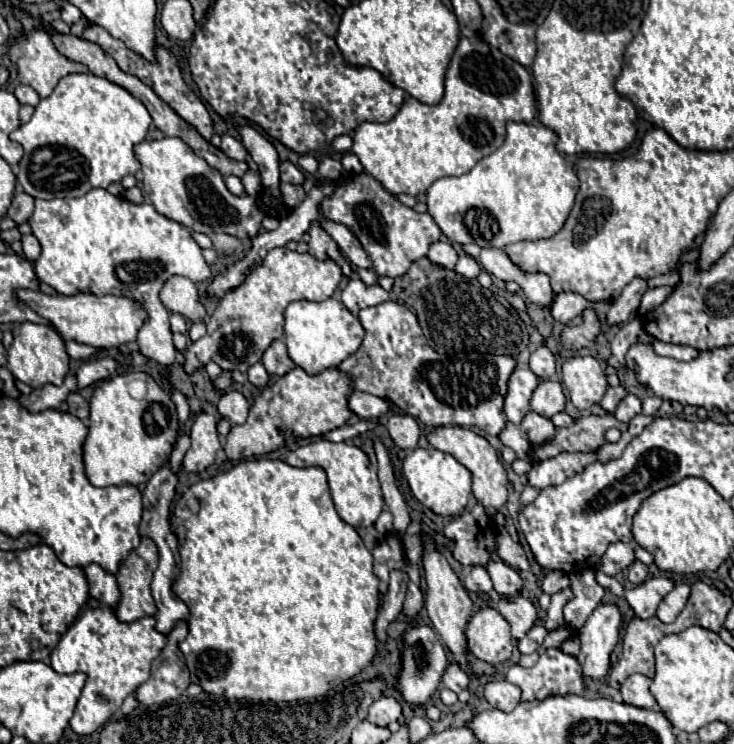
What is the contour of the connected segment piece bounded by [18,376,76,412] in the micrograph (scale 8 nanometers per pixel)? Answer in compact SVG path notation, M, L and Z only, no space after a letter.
M66 376L62 386L52 386L46 384L38 390L32 390L28 396L20 394L18 402L28 410L28 412L42 412L48 408L58 408L62 400L66 400L66 396L76 390L76 378L74 376Z

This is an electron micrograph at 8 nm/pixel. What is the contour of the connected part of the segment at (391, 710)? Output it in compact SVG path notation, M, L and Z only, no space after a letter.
M380 698L370 706L368 720L376 726L388 726L394 720L402 720L402 708L396 698Z

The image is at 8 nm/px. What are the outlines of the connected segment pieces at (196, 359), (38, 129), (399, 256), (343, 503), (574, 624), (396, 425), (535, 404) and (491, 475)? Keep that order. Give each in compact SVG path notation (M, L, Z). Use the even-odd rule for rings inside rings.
M288 248L270 250L264 262L248 274L244 284L220 300L206 324L206 336L186 348L184 372L194 374L194 370L204 368L208 362L216 362L222 370L246 372L262 358L272 340L282 338L286 306L296 300L328 300L338 288L340 278L342 268L330 258L318 260L308 252L298 254Z
M68 74L58 82L52 96L40 100L32 120L10 134L12 142L18 142L24 148L18 182L26 194L42 200L80 198L88 192L88 184L92 188L108 188L112 182L122 182L124 176L140 170L140 162L134 156L134 146L146 138L150 124L152 118L146 106L122 86L94 74Z
M368 172L352 174L344 182L334 182L334 194L322 200L322 214L338 224L348 226L362 242L374 262L374 272L380 276L402 276L414 260L428 254L428 246L440 240L440 228L430 214L418 214L404 206L394 194L386 192Z
M314 439L304 446L292 450L286 462L294 467L320 466L326 470L328 474L328 484L330 484L330 494L332 500L336 504L336 512L338 516L348 522L350 526L358 528L358 526L374 526L374 522L378 520L382 508L384 508L384 500L382 500L382 490L380 490L380 482L376 476L376 466L370 462L370 458L352 444L336 444L330 440Z
M594 570L570 576L570 590L574 596L564 606L564 622L568 628L578 632L580 626L586 622L586 618L602 602L606 590L596 582Z
M394 414L388 420L388 432L394 444L402 450L414 450L418 444L420 428L418 422L408 414Z
M542 380L530 398L530 408L544 418L552 418L554 414L562 412L564 404L566 396L558 380Z
M440 426L440 428L436 428L436 430L432 430L428 434L428 442L436 450L454 456L462 466L466 466L472 472L472 476L474 476L472 494L478 500L478 504L484 506L486 514L490 518L494 518L496 512L500 512L504 508L504 504L506 504L506 484L508 484L508 480L506 480L506 472L504 472L504 468L502 468L502 464L498 460L498 454L488 444L488 440L478 436L476 432L472 432L468 428L462 428L462 426Z

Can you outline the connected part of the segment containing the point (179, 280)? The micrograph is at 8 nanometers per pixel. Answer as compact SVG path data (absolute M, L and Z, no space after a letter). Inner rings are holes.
M172 276L168 282L164 282L160 290L162 304L176 314L182 314L190 320L198 320L206 314L204 306L200 304L200 294L196 290L196 284L184 276Z

